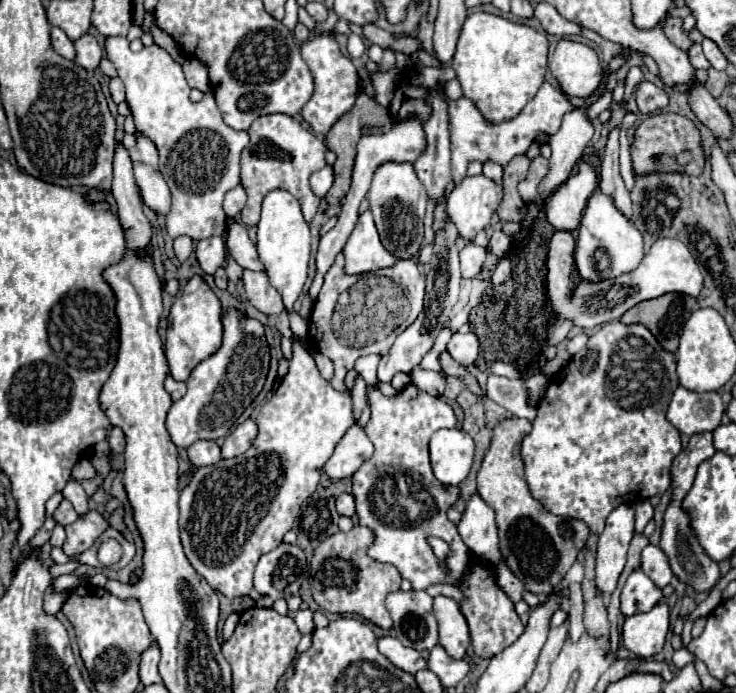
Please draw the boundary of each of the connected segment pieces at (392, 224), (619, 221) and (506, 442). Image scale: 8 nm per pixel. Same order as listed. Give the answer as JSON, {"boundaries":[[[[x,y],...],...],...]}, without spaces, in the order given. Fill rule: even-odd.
{"boundaries":[[[[384,163],[376,169],[372,187],[368,191],[370,209],[374,213],[374,223],[380,233],[382,245],[396,259],[412,259],[424,239],[424,213],[426,213],[426,191],[418,181],[412,163]]],[[[599,188],[587,203],[578,231],[580,233],[574,249],[574,259],[580,277],[586,281],[604,281],[614,279],[622,273],[630,273],[632,269],[638,267],[638,263],[644,257],[642,233],[626,215],[622,215],[616,209],[614,201],[608,195],[604,195]]],[[[518,417],[504,419],[494,427],[490,447],[478,471],[478,493],[496,511],[500,551],[512,573],[524,581],[528,591],[548,597],[576,561],[576,555],[586,545],[590,531],[578,519],[552,515],[530,495],[520,459],[520,443],[530,429],[532,423]]]]}

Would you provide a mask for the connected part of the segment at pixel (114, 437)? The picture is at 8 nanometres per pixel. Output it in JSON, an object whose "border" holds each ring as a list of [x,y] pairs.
{"border":[[[112,427],[110,431],[110,437],[108,437],[108,443],[110,443],[110,449],[114,453],[122,453],[124,447],[126,447],[126,439],[124,439],[124,431],[120,427]]]}

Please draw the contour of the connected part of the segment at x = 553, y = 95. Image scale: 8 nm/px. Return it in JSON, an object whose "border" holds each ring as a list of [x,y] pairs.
{"border":[[[544,81],[540,91],[536,93],[536,97],[528,101],[528,105],[522,109],[522,113],[518,117],[514,117],[512,121],[500,123],[500,125],[490,125],[480,115],[476,105],[466,97],[462,97],[458,101],[450,101],[444,97],[444,101],[448,103],[450,141],[452,141],[452,171],[454,171],[456,185],[466,177],[466,169],[472,161],[480,161],[480,163],[494,161],[494,163],[506,167],[514,155],[524,155],[528,151],[536,133],[554,135],[560,129],[564,113],[574,109],[572,103],[568,101],[568,97],[560,89],[552,87],[548,81]]]}

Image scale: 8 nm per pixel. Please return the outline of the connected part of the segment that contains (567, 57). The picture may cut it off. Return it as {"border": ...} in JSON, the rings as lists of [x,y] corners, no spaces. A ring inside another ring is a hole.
{"border":[[[562,39],[548,67],[570,97],[588,97],[602,81],[602,65],[592,47]]]}

